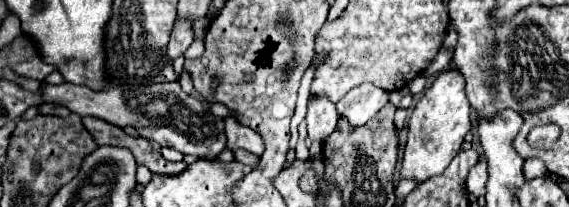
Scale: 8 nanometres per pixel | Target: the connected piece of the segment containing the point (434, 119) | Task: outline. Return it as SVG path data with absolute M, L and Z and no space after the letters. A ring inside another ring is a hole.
M457 70L443 72L435 78L425 96L417 102L409 118L409 136L405 146L405 156L401 164L401 178L415 180L417 184L439 176L459 152L465 134L471 130L471 110L465 96L465 80Z

